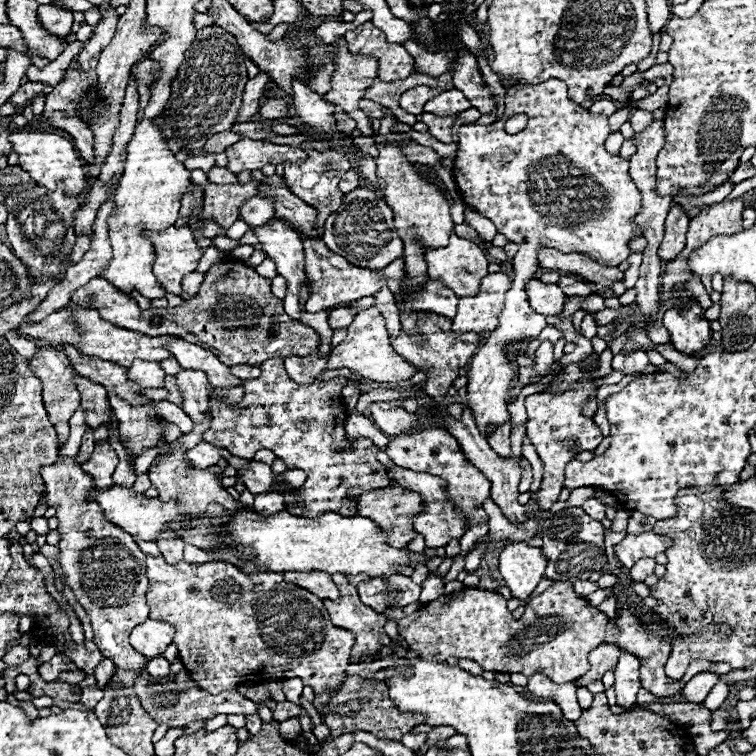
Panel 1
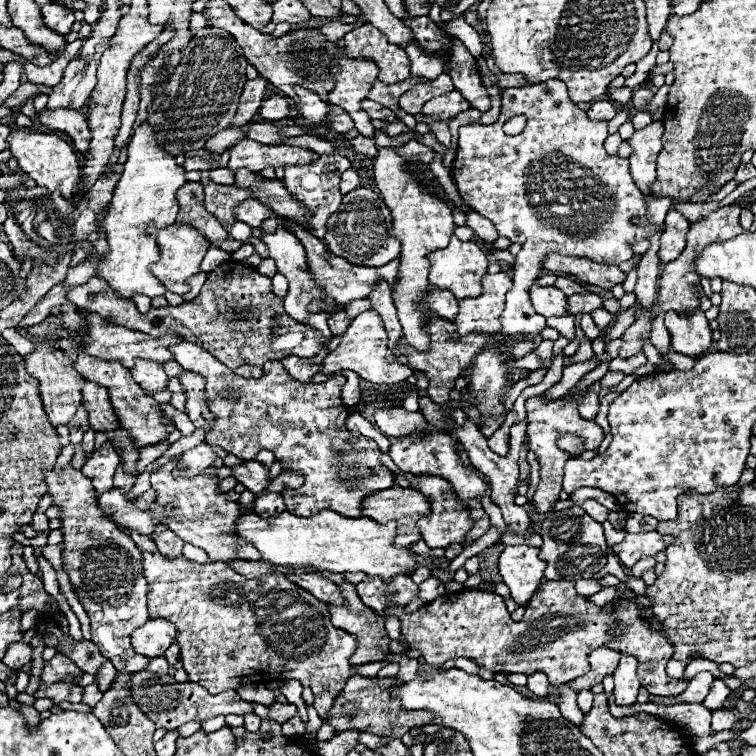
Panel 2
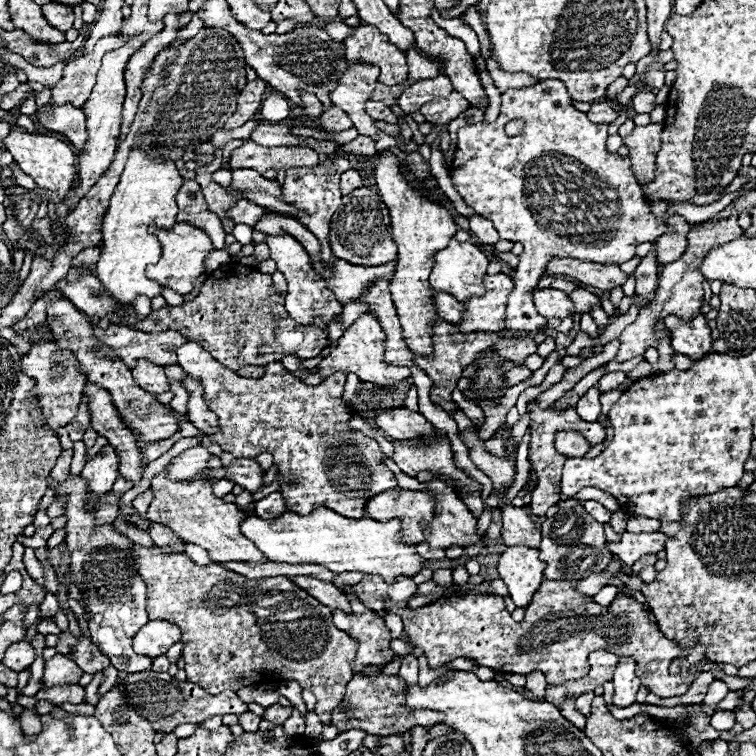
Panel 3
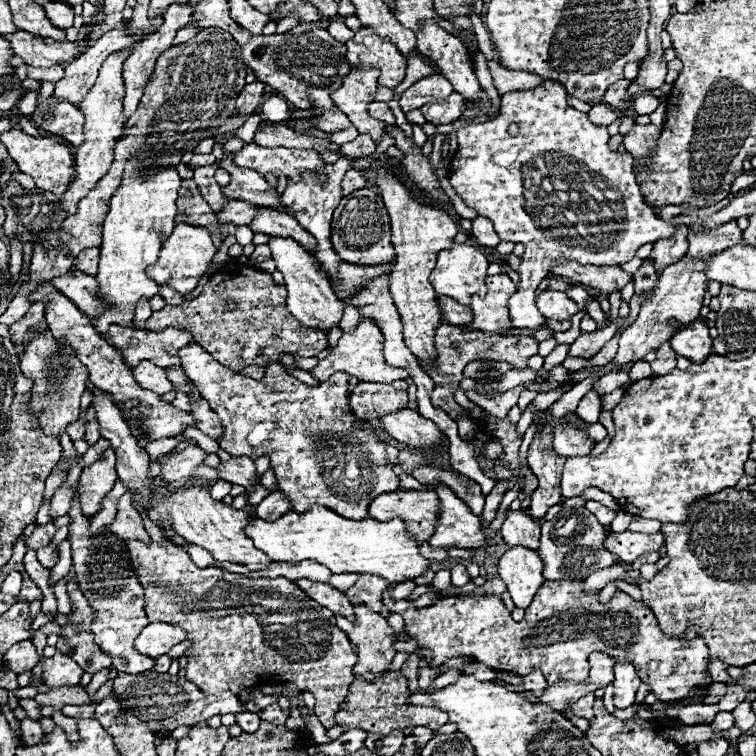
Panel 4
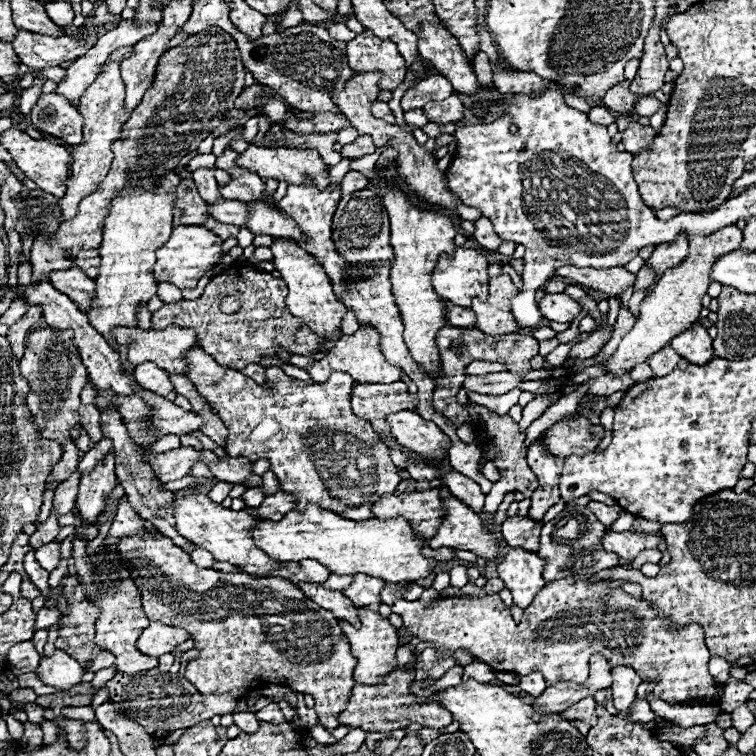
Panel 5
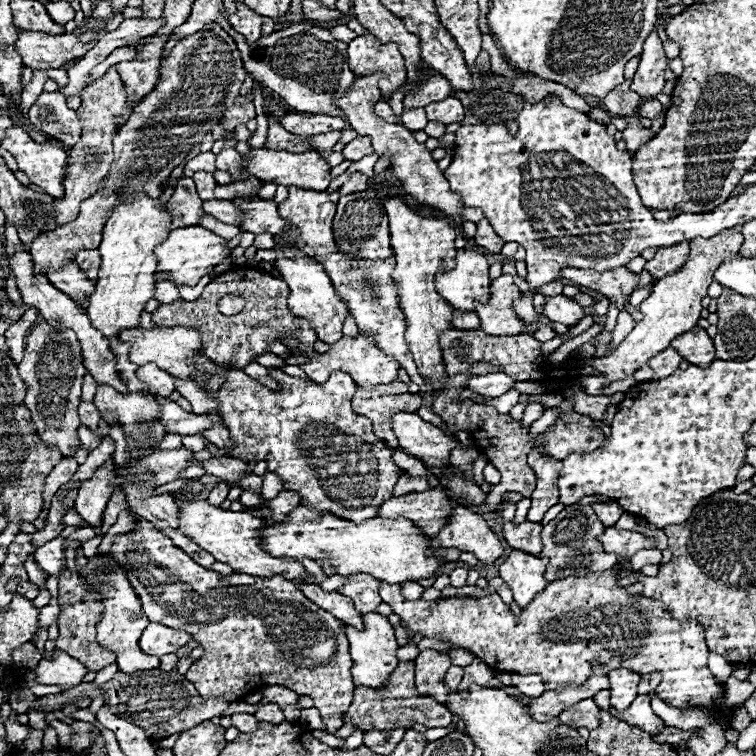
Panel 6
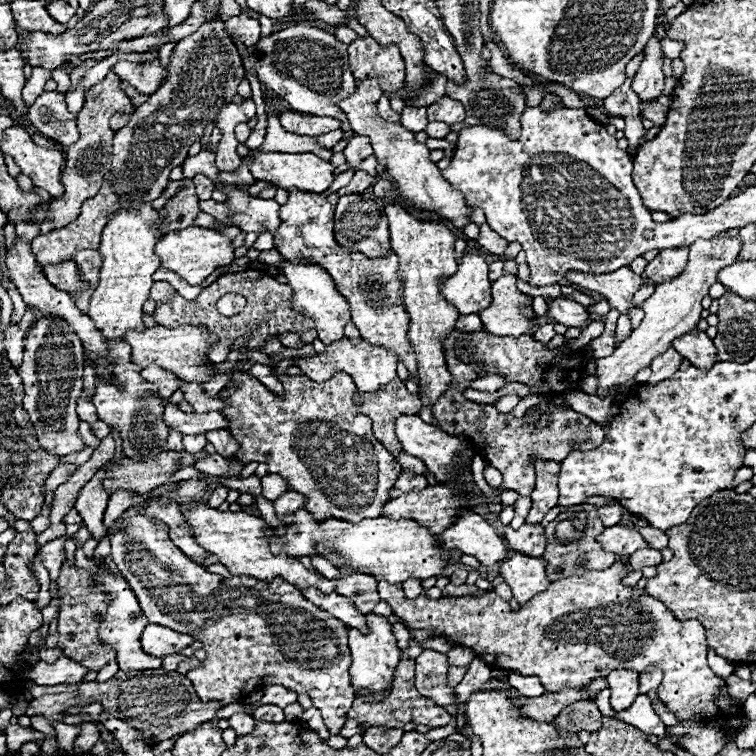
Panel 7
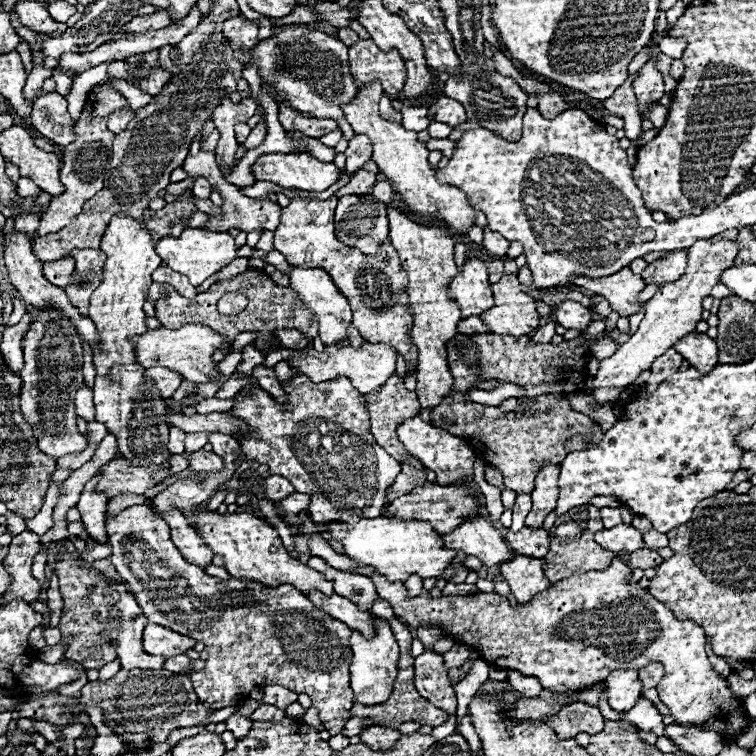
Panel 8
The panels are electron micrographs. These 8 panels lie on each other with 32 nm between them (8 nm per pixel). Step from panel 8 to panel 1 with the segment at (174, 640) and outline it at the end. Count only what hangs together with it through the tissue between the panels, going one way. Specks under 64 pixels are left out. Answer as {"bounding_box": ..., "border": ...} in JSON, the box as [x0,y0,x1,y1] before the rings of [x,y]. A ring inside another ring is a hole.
{"bounding_box":[130,620,174,658],"border":[[[146,620],[130,632],[130,644],[146,658],[160,656],[174,638],[174,626],[160,620]]]}

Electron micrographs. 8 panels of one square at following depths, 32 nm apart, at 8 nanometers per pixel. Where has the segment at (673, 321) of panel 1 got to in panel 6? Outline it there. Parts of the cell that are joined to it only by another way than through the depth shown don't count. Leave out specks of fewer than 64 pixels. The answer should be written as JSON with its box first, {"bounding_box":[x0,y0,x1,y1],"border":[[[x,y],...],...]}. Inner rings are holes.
{"bounding_box":[670,326,716,366],"border":[[[694,326],[692,330],[680,334],[670,342],[670,346],[690,364],[694,366],[710,366],[710,362],[716,358],[712,338],[706,334],[704,328]]]}

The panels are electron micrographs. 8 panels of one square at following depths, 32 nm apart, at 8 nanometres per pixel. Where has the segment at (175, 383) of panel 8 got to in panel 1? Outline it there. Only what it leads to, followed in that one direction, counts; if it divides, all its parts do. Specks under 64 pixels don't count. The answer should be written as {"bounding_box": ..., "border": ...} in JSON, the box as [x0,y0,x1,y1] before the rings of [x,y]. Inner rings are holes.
{"bounding_box":[128,362,164,388],"border":[[[134,362],[134,366],[128,368],[128,378],[144,388],[164,386],[164,370],[154,362]]]}

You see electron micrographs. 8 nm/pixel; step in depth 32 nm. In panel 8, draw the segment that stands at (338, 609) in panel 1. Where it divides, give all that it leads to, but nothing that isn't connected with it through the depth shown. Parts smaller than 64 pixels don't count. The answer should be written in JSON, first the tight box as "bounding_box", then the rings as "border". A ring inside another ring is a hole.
{"bounding_box":[350,618,398,704],"border":[[[372,618],[374,626],[374,636],[364,638],[360,632],[350,634],[350,648],[352,648],[352,666],[350,666],[350,676],[352,676],[352,690],[354,690],[354,702],[360,704],[376,704],[388,700],[392,694],[392,684],[396,680],[396,670],[398,670],[398,644],[392,636],[390,624],[384,618]]]}

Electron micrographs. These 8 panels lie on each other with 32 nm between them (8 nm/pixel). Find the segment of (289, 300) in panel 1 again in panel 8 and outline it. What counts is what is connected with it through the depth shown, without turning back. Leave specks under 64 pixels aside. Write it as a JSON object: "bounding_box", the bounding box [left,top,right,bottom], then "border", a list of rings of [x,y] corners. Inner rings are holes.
{"bounding_box":[288,266,352,346],"border":[[[290,266],[288,278],[290,278],[290,286],[298,292],[298,300],[306,308],[310,308],[310,312],[318,318],[318,336],[320,336],[320,340],[326,346],[336,344],[336,342],[338,344],[346,342],[348,340],[346,328],[352,322],[352,310],[350,310],[348,300],[334,286],[332,278],[324,270],[320,270],[320,268],[300,268],[300,266]]]}

